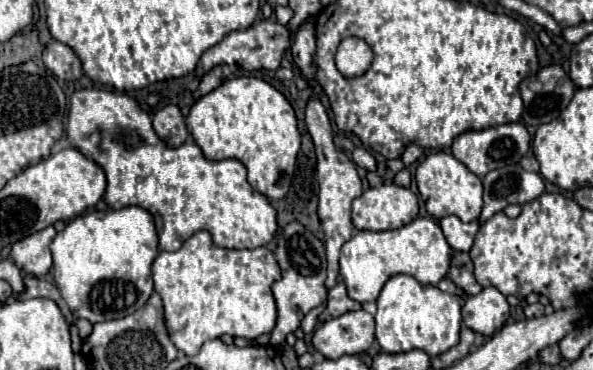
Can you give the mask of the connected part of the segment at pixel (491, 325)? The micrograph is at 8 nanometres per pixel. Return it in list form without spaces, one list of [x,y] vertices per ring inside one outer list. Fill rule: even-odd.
[[[489,286],[483,288],[477,296],[469,296],[461,308],[463,322],[483,336],[493,336],[511,316],[505,296]]]

